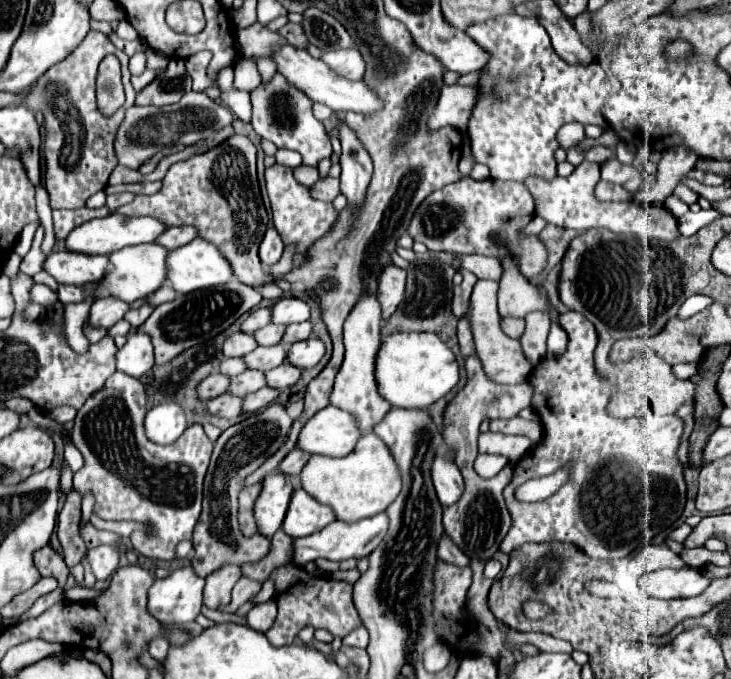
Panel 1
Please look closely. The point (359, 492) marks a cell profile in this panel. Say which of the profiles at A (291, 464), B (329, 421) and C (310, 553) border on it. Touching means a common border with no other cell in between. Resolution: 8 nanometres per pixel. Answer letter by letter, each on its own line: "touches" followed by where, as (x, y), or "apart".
A: touches (302, 467)
B: touches (340, 456)
C: touches (359, 519)

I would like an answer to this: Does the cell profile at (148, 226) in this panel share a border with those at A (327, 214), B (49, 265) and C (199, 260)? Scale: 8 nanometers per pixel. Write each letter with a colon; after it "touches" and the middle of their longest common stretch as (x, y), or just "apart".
A: apart
B: touches (85, 253)
C: apart

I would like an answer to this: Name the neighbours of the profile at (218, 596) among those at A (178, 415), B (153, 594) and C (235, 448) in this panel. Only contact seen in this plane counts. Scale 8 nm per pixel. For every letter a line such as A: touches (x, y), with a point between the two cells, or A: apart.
A: apart
B: touches (203, 591)
C: touches (221, 567)

